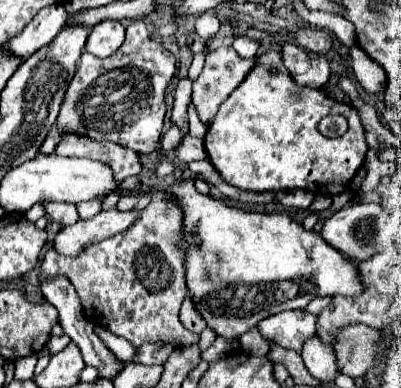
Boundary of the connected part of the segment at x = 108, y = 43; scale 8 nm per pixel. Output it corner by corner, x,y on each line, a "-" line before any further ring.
103,20
91,28
85,50
97,58
107,58
125,42
125,26
115,20

